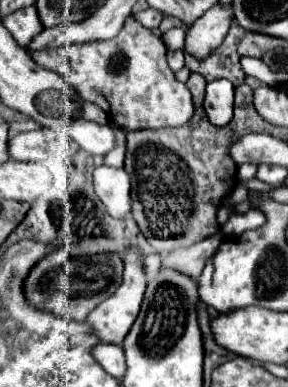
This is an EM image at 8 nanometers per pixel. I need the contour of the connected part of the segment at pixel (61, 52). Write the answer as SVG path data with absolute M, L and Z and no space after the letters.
M127 16L121 32L111 40L93 40L85 44L69 44L45 52L33 52L33 60L53 70L77 90L77 94L97 104L125 132L177 126L193 116L193 102L183 82L175 80L165 60L165 44L161 38L141 26L135 16Z

